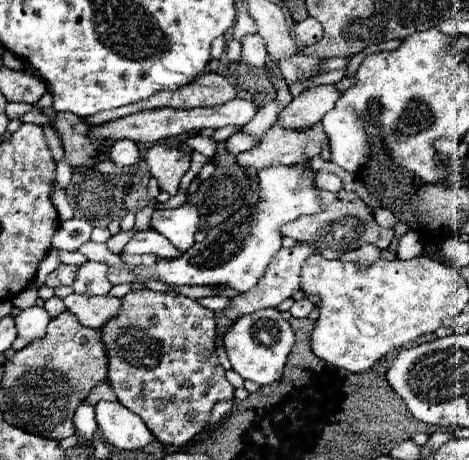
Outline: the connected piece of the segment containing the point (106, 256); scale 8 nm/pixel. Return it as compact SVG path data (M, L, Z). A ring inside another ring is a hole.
M87 241L87 243L85 243L85 245L81 245L77 251L81 251L89 261L103 261L103 263L107 263L109 267L123 267L123 269L127 269L125 265L121 265L119 255L111 253L111 251L107 249L107 245L105 245L105 243Z

